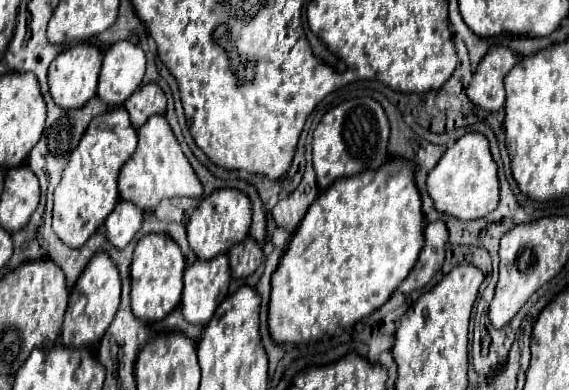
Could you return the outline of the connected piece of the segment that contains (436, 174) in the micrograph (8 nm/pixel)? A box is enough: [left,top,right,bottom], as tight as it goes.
[426,134,500,220]

